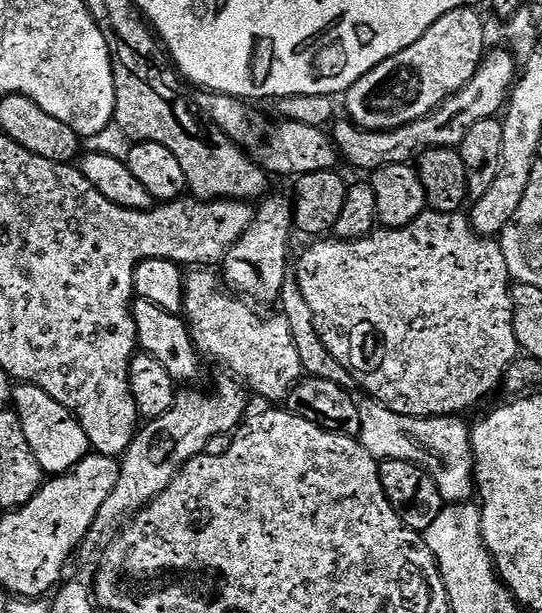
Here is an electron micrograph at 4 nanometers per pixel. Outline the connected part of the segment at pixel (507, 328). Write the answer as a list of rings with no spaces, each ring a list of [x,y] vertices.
[[[427,209],[420,217],[416,217],[416,221],[412,221],[406,227],[378,229],[364,236],[363,239],[326,237],[311,243],[314,244],[298,259],[296,278],[300,285],[300,293],[304,293],[304,301],[308,301],[308,309],[312,309],[318,336],[324,341],[328,353],[332,353],[332,357],[336,357],[336,361],[340,361],[340,365],[344,365],[344,369],[352,373],[355,384],[359,388],[363,387],[369,398],[378,400],[396,414],[412,418],[461,416],[464,413],[462,411],[476,406],[485,395],[490,395],[497,387],[503,386],[507,369],[520,355],[514,328],[514,306],[510,296],[512,280],[508,273],[508,261],[504,261],[501,242],[484,235],[477,235],[465,214]]]

